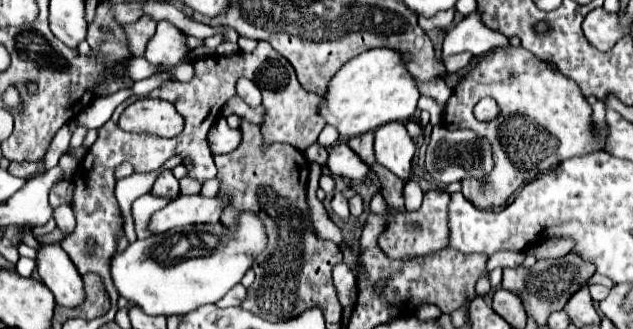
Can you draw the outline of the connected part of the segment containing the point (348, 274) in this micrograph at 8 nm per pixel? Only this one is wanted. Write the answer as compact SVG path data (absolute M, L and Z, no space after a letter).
M340 263L334 267L334 285L338 289L338 297L340 297L340 303L342 307L348 307L350 303L350 289L354 287L356 283L356 275L348 269L348 265Z

